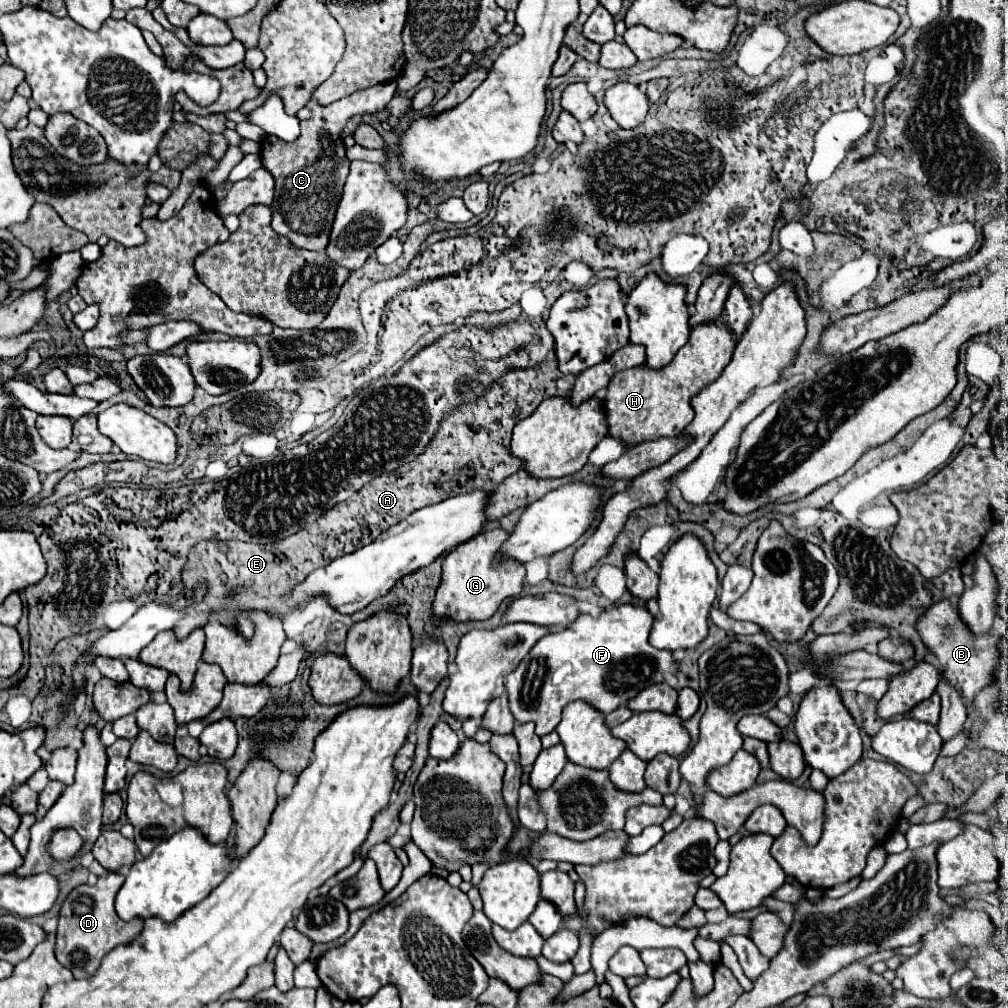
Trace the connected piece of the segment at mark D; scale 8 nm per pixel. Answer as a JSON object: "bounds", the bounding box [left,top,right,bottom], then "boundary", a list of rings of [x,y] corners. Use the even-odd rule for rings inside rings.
{"bounds":[55,872,143,978],"boundary":[[[109,872],[107,876],[99,878],[95,886],[87,886],[87,884],[77,886],[61,906],[55,956],[65,968],[73,972],[75,978],[89,978],[91,974],[95,974],[97,968],[101,966],[101,958],[107,952],[111,952],[121,944],[133,942],[135,936],[139,936],[139,932],[143,930],[141,918],[123,922],[113,908],[115,894],[119,892],[123,880],[125,876]]]}

